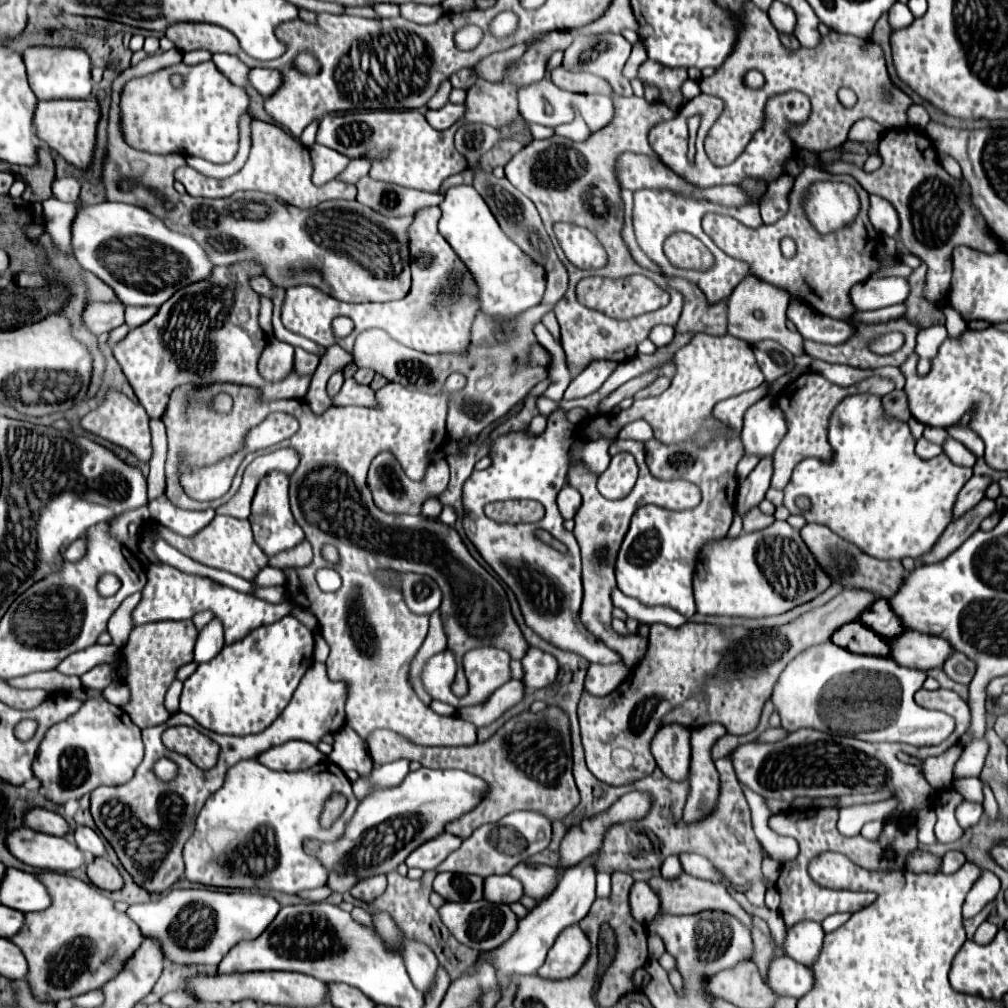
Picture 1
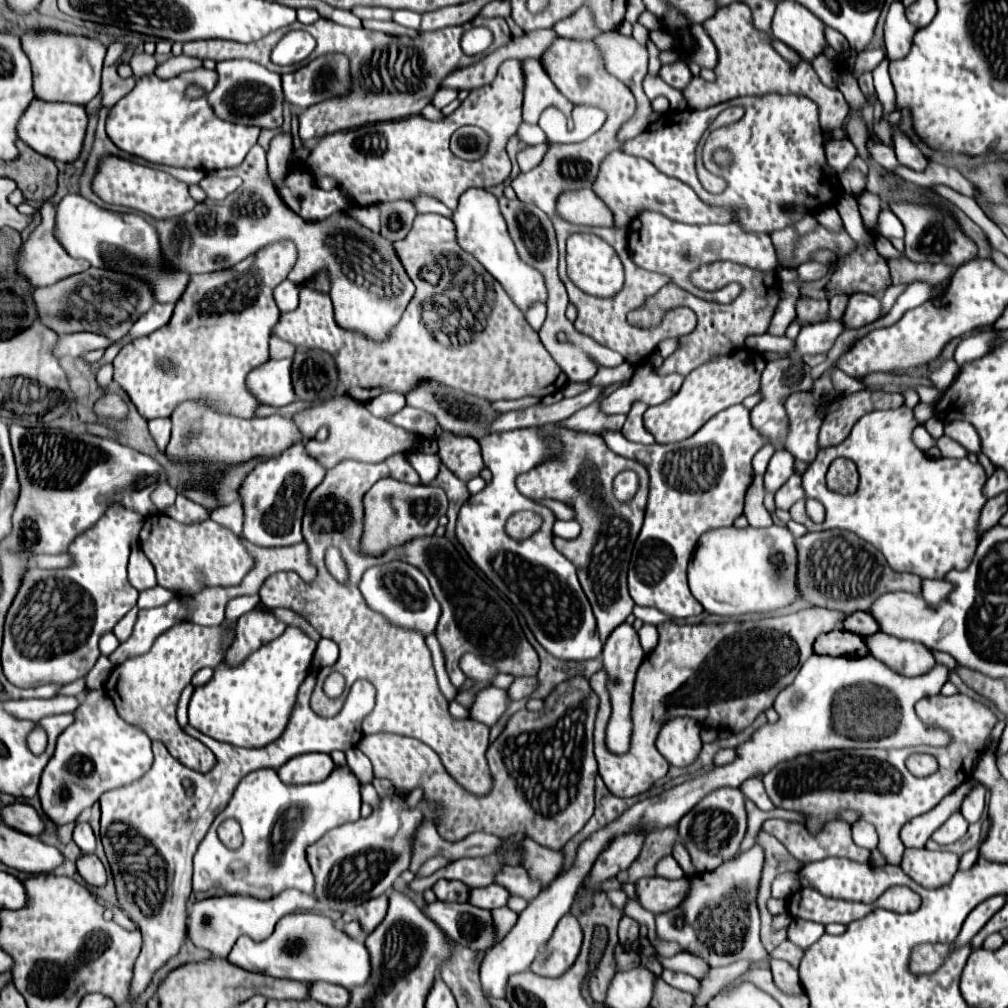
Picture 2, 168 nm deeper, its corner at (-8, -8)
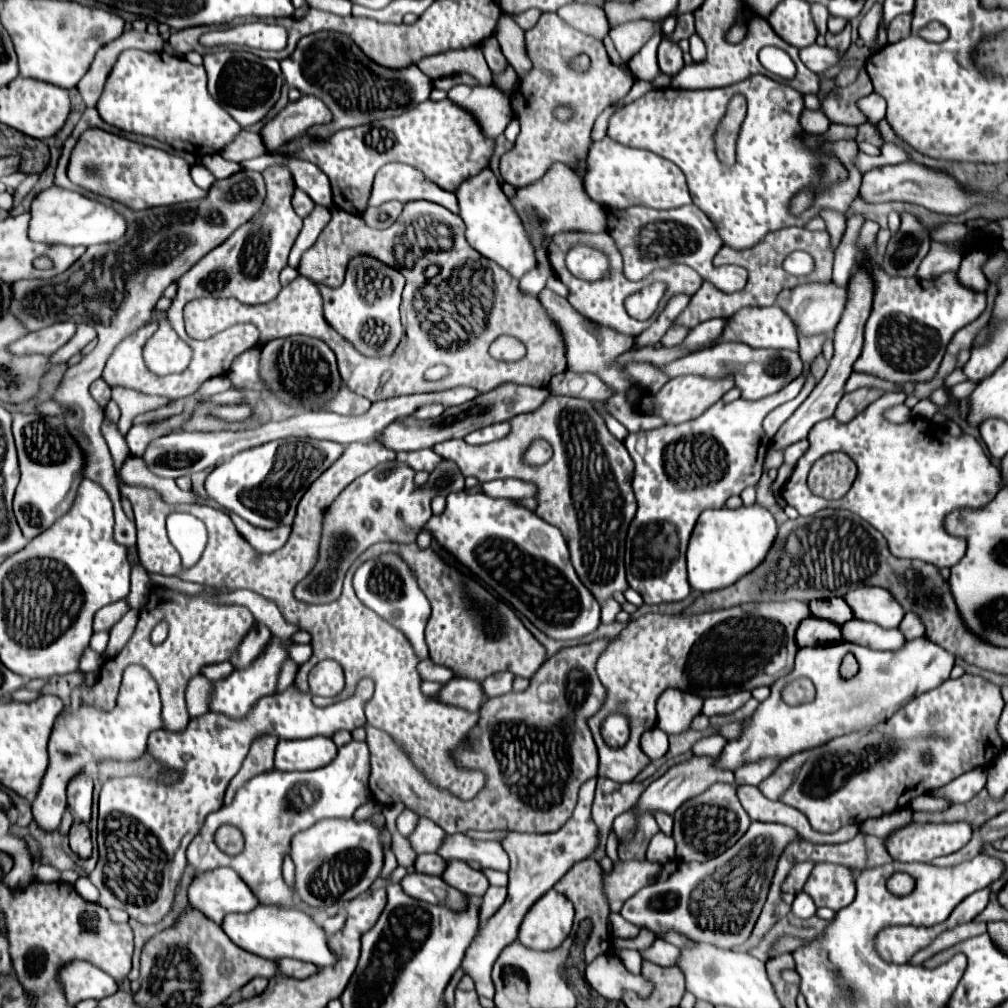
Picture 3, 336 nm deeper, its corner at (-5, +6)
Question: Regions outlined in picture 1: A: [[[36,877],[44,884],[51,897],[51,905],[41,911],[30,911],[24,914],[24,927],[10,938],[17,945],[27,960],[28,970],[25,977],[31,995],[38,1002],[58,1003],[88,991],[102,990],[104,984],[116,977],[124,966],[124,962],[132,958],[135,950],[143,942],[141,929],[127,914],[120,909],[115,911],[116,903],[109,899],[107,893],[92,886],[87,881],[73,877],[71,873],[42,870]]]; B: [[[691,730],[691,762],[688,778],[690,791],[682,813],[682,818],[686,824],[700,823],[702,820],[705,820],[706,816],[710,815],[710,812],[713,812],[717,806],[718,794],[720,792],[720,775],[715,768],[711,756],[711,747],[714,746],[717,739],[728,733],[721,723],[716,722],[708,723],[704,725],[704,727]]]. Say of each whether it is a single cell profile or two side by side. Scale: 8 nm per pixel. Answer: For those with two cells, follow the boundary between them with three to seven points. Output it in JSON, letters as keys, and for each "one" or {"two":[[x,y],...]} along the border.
{"A":"one","B":"one"}

